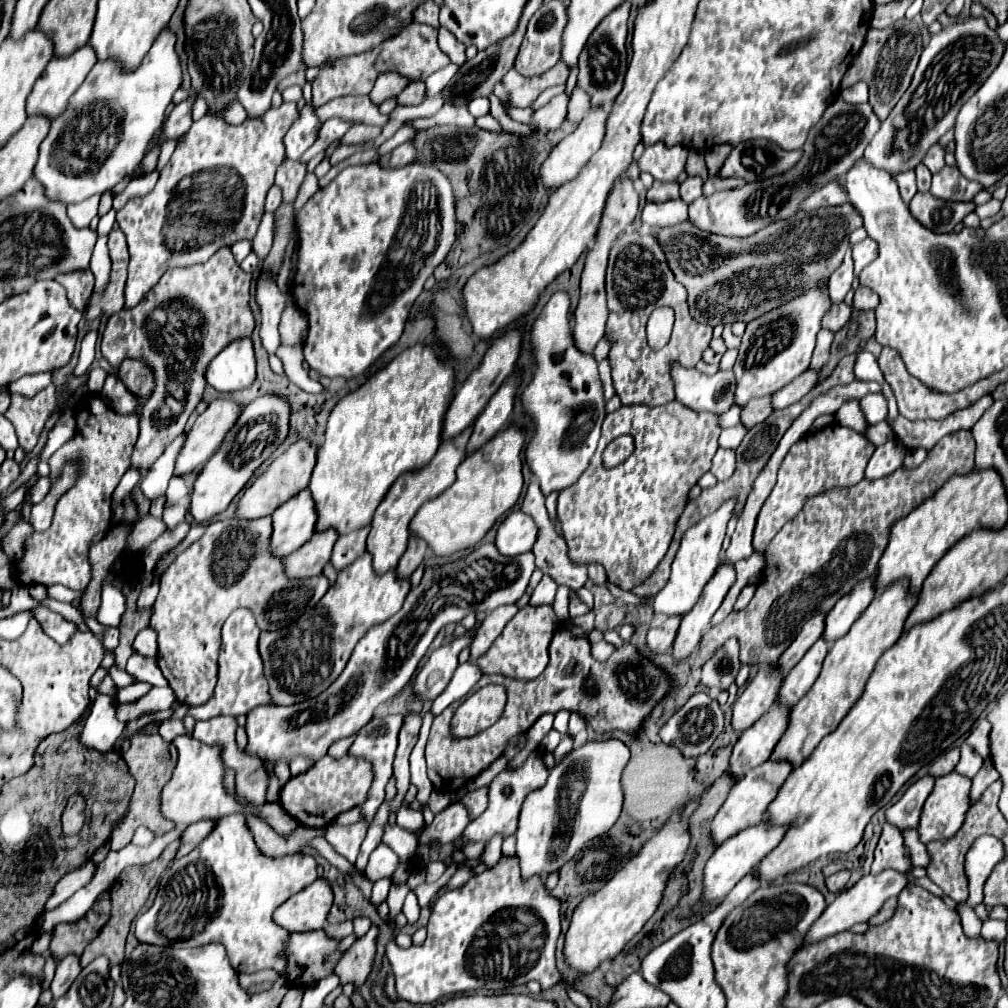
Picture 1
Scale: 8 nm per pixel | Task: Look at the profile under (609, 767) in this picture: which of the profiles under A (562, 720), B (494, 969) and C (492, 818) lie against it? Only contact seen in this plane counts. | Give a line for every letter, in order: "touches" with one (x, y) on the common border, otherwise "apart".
A: apart
B: touches (520, 870)
C: touches (526, 797)

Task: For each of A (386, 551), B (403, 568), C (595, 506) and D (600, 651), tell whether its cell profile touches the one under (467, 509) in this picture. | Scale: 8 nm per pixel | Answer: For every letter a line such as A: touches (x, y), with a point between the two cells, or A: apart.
A: touches (435, 496)
B: touches (421, 539)
C: apart
D: apart

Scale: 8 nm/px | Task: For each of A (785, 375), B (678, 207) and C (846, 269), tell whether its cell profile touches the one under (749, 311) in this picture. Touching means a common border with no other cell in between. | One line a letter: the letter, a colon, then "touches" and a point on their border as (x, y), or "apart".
A: touches (780, 305)
B: touches (671, 226)
C: touches (840, 264)

